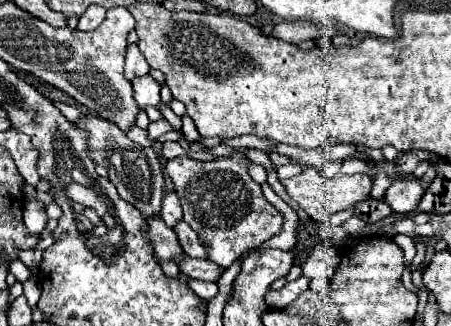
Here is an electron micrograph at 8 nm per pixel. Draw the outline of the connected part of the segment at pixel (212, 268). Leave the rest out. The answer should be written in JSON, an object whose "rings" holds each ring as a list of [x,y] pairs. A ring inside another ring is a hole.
{"rings":[[[182,256],[182,260],[174,260],[180,268],[180,272],[186,272],[186,276],[190,278],[198,278],[198,280],[206,280],[206,282],[218,282],[218,278],[222,276],[224,268],[220,268],[218,264],[212,264],[210,260],[198,260],[198,258],[188,258]]]}

